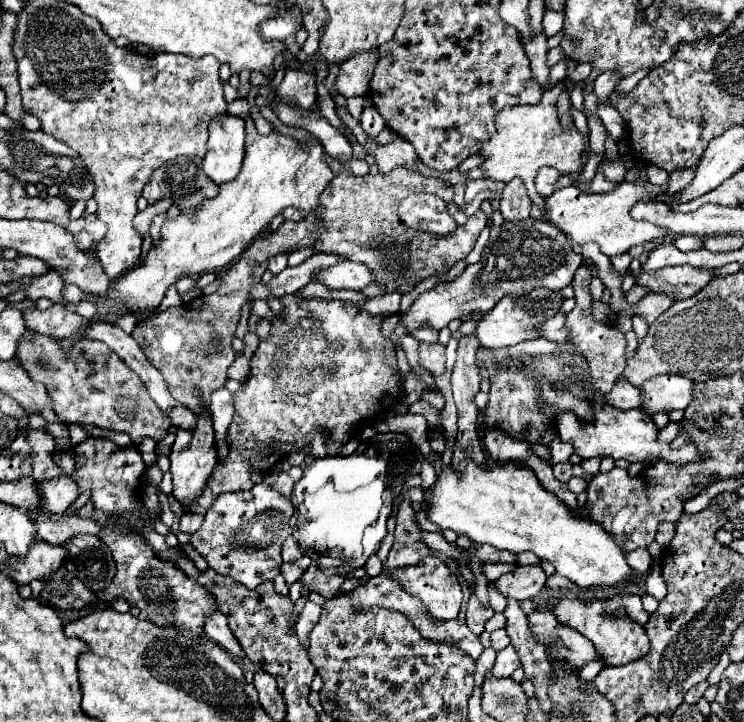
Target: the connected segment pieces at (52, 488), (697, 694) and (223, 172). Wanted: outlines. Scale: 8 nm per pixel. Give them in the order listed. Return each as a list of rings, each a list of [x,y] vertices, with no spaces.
[[[63,476],[41,482],[39,492],[43,494],[43,510],[53,514],[63,514],[79,498],[81,490],[75,480]]]
[[[707,681],[701,682],[691,689],[684,696],[684,702],[688,704],[697,704],[699,699],[703,696],[705,690],[709,687]]]
[[[217,114],[209,124],[207,154],[203,158],[205,174],[215,182],[233,180],[239,174],[245,154],[245,122],[233,114]]]

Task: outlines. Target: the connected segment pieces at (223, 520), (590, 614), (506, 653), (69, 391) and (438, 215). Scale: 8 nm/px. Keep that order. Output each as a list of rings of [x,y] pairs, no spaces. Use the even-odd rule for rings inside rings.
[[[263,482],[245,492],[225,492],[213,500],[203,526],[191,534],[189,544],[217,574],[231,576],[247,588],[257,588],[263,582],[271,582],[281,572],[281,544],[291,534],[291,514],[291,502]]]
[[[565,598],[557,604],[555,616],[559,618],[561,624],[577,630],[587,640],[591,640],[597,656],[601,660],[605,660],[607,666],[625,666],[633,660],[643,658],[649,652],[649,638],[647,638],[645,628],[641,624],[637,624],[635,620],[631,620],[625,610],[617,610],[615,614],[603,612],[603,602],[601,600],[583,602],[583,600]]]
[[[509,644],[505,650],[497,652],[495,666],[491,670],[491,674],[495,674],[495,678],[507,678],[513,674],[513,670],[517,670],[521,666],[517,652],[513,650],[513,646]]]
[[[23,334],[17,358],[23,368],[43,382],[55,402],[55,412],[65,422],[77,422],[83,426],[99,426],[105,430],[125,432],[133,444],[141,444],[143,438],[153,438],[157,444],[173,428],[171,418],[151,402],[141,378],[105,344],[99,340],[79,340],[69,354],[59,350],[59,342],[41,334]]]
[[[411,194],[399,204],[399,218],[413,230],[447,236],[457,228],[457,222],[447,212],[447,204],[435,194]]]

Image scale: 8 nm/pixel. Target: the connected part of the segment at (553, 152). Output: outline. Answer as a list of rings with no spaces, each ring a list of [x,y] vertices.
[[[559,82],[555,88],[549,88],[543,92],[543,98],[535,106],[513,106],[503,108],[497,118],[497,134],[491,136],[481,146],[481,154],[487,158],[483,162],[485,176],[491,180],[509,182],[511,178],[521,178],[529,190],[529,196],[535,206],[539,206],[545,212],[545,198],[537,194],[533,186],[533,178],[539,168],[552,166],[561,173],[570,174],[577,172],[583,164],[583,152],[587,146],[587,134],[577,132],[577,128],[571,124],[569,130],[565,130],[559,122],[557,114],[557,98],[563,92],[565,82]]]

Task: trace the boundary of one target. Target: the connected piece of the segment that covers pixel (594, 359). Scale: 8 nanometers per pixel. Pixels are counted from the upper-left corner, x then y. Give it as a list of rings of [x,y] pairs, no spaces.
[[[581,266],[573,278],[573,288],[575,288],[575,298],[577,306],[567,314],[565,326],[569,328],[569,342],[577,346],[577,354],[583,354],[589,360],[589,370],[593,376],[593,388],[607,392],[615,384],[615,380],[623,374],[625,370],[625,336],[607,324],[595,322],[591,314],[591,292],[589,292],[589,282],[591,282],[591,272],[587,266]]]

